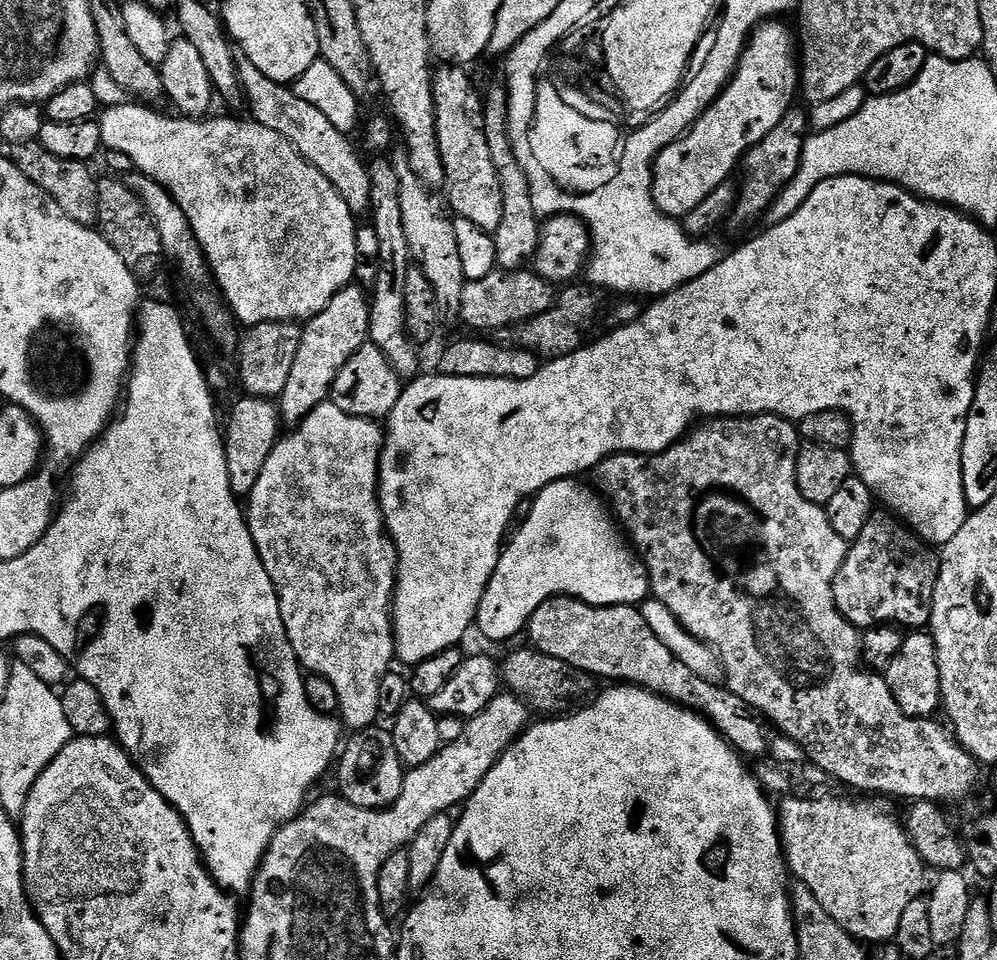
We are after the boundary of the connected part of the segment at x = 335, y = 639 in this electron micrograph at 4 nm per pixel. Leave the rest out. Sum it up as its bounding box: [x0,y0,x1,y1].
[246,402,396,729]

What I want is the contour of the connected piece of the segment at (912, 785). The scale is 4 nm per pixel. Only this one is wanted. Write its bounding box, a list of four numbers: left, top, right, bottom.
[594,416,981,806]

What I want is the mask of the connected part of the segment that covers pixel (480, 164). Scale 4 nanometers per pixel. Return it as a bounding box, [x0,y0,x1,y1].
[432,66,502,232]

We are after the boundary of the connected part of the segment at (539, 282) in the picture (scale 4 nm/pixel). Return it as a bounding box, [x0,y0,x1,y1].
[460,270,558,334]

